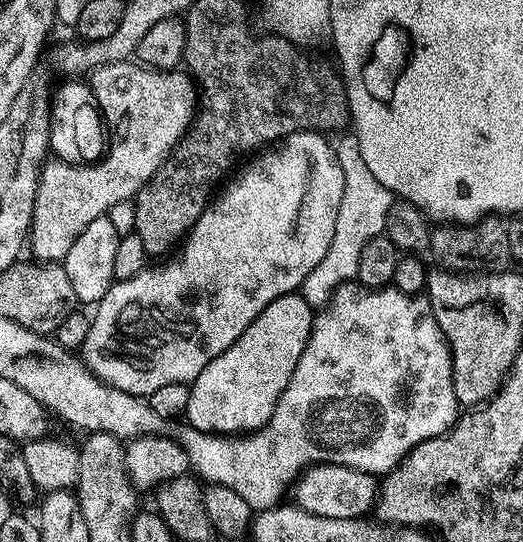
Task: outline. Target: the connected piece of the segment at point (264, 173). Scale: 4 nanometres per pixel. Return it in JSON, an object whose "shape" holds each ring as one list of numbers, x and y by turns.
{"shape":[[307,130,292,132,283,136,282,139,274,141,273,144,263,147,261,151,247,159,251,160,247,162,247,168,243,170,242,176,236,177,234,184,223,183,221,185,221,188,223,187,222,193,220,193,220,188,217,195,207,203,206,209,200,214,200,218,181,241,180,249,182,248,182,252,175,251,169,258,155,263,158,264,155,268,147,266,132,278,115,280,113,286,108,290,108,294,104,294,102,301,93,309,90,336,84,338,80,349,80,359,89,368,90,373,93,376,99,376,105,384,111,384,112,387,124,390,139,398,149,398,152,390,157,390,160,386,168,386,168,382,189,384,190,381,197,378,200,370,204,370,204,366,208,366,208,362,212,362,212,358,224,354,224,350,228,350,228,346,232,346,232,342,236,342,240,338,240,334,244,334,244,330,248,330,250,323,276,297,289,292,298,292,302,287,304,278,312,270,312,266,316,266,316,262,320,262,320,258,324,256,332,242,332,230,336,230,336,210,340,210,340,198,344,198,344,170,340,170,335,145,329,144,326,140,329,139,323,133,317,130]]}

